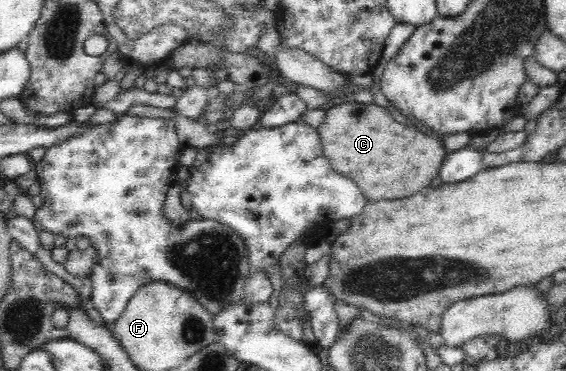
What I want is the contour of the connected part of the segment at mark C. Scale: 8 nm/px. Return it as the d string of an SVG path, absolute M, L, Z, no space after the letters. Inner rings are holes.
M353 102L331 107L318 127L318 136L330 166L355 181L367 203L419 193L437 177L448 155L438 138L395 121L387 109L376 104Z

